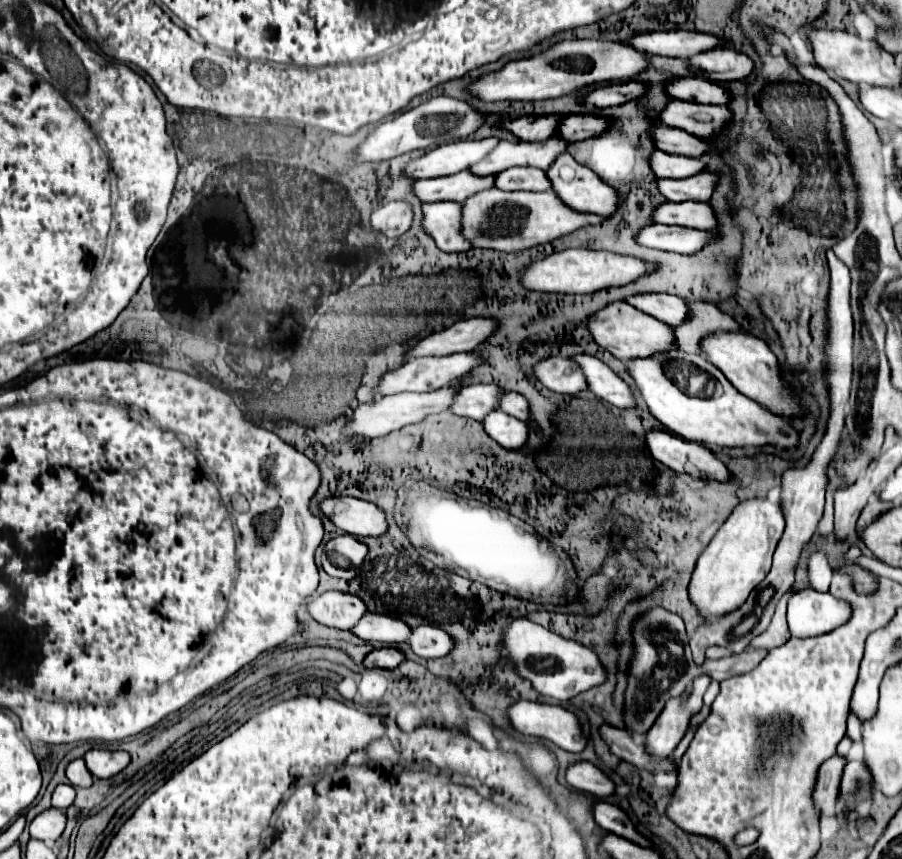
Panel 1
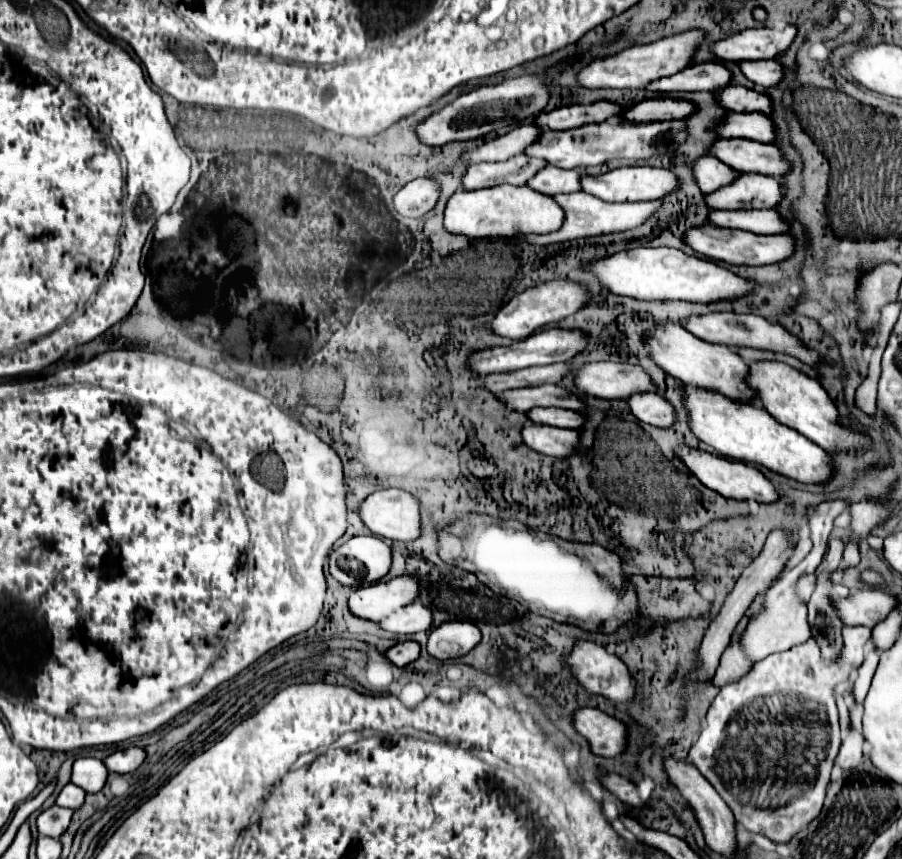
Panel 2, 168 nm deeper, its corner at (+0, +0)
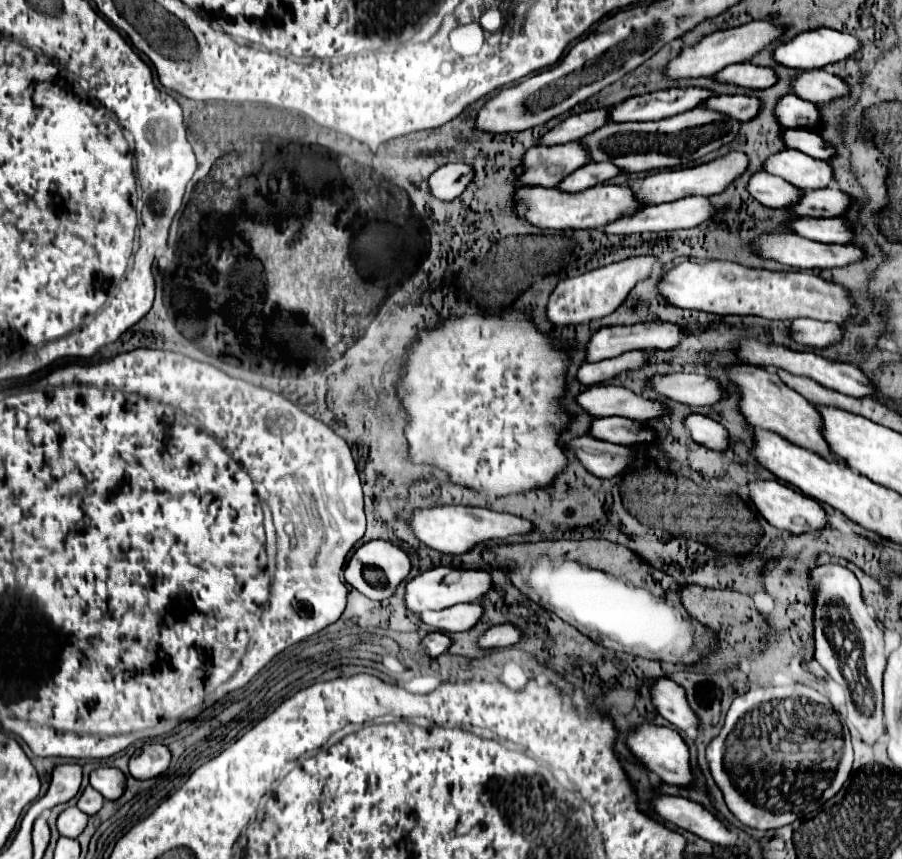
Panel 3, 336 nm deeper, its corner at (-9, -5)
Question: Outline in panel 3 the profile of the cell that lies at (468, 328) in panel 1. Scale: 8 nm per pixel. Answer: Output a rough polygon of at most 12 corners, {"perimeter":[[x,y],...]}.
{"perimeter":[[641,255],[561,281],[549,321],[577,325],[613,313],[657,257]]}

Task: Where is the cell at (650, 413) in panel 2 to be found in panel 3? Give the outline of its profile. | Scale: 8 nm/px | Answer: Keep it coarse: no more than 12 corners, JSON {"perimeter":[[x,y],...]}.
{"perimeter":[[693,413],[685,419],[697,443],[719,453],[731,439],[721,423]]}

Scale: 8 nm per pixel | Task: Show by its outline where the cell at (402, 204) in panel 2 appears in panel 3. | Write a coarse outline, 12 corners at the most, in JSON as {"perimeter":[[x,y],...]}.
{"perimeter":[[467,163],[443,165],[429,179],[437,199],[463,193],[473,175]]}

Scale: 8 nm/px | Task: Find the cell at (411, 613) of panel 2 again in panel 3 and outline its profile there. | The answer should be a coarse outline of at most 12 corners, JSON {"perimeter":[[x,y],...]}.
{"perimeter":[[481,603],[425,611],[421,619],[443,633],[473,629]]}

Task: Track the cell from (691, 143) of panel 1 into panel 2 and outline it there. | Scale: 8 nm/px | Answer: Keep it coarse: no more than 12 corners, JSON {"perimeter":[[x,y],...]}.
{"perimeter":[[722,138],[708,154],[738,172],[780,176],[774,144]]}

